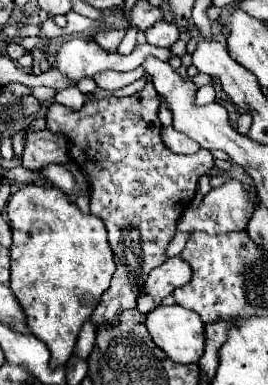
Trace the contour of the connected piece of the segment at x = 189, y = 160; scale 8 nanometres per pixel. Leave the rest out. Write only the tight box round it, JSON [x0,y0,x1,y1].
[46,83,214,325]

